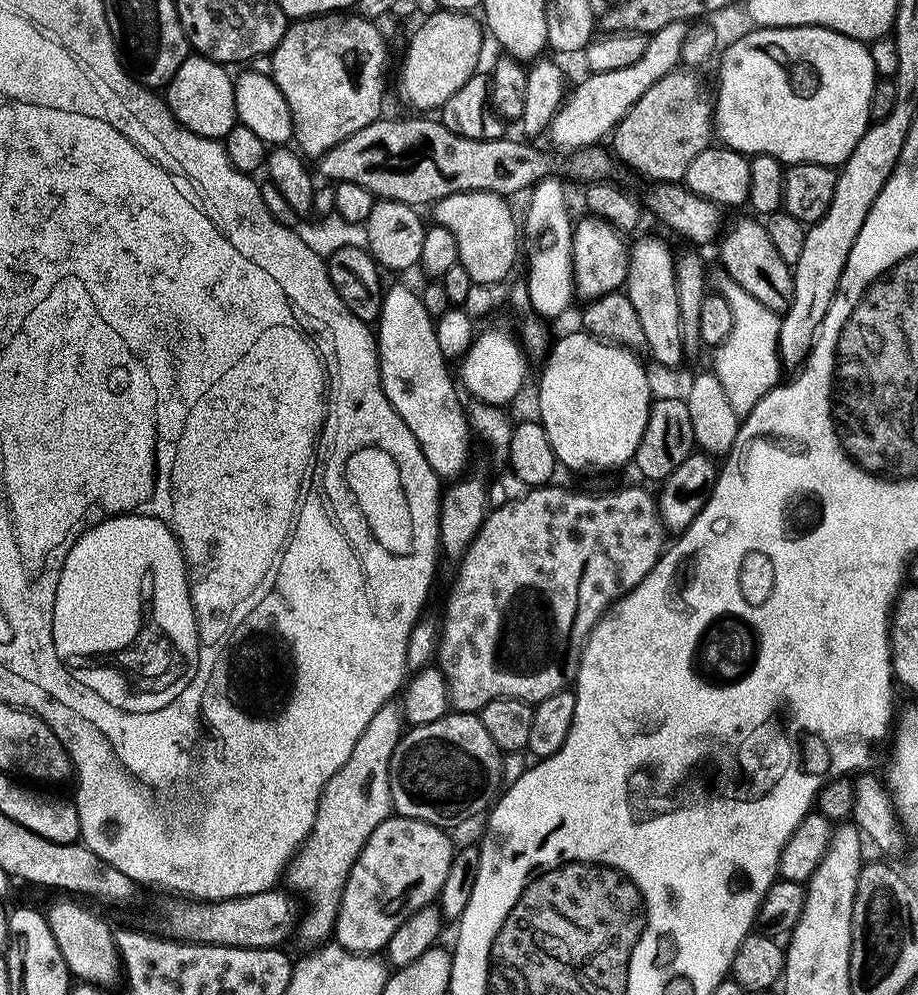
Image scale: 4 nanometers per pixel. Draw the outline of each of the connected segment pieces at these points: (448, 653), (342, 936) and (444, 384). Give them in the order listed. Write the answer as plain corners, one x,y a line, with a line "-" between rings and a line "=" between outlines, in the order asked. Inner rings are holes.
556,482
538,488
528,488
525,496
517,500
508,500
501,508
493,507
485,516
478,534
470,546
459,557
460,569
456,572
456,581
448,592
448,601
444,604
444,624
439,625
439,640
436,646
435,663
448,679
448,698
451,707
458,712
479,713
486,702
494,698
518,698
527,704
537,705
540,700
565,691
575,681
580,669
582,650
588,636
594,630
604,613
620,600
627,592
634,590
650,570
660,561
660,554
666,547
666,529
660,521
660,506
655,495
644,488
620,488
617,492
571,492
568,488
559,488
=
393,814
370,834
358,862
346,878
336,919
335,943
347,951
376,954
387,949
390,934
418,910
439,897
454,851
449,833
437,824
=
396,284
387,292
380,301
380,319
374,328
382,390
398,418
410,426
410,434
418,438
418,446
422,446
422,454
426,454
426,462
437,476
459,477
468,464
468,414
465,405
460,405
457,381
453,373
448,373
449,361
438,348
434,319
426,312
421,297
406,285

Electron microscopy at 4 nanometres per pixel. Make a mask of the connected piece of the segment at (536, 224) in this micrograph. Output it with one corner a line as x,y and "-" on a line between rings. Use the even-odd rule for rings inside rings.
555,178
541,179
532,197
528,200
528,209
522,218
522,232
528,235
528,300
537,312
537,317
560,316
574,301
574,285
572,283
572,226
574,216
568,213
568,192
564,184

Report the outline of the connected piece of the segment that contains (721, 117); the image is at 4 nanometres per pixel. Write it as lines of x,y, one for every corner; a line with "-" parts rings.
757,27
756,32
748,32
740,36
724,53
719,53
720,58
720,85
714,88
714,132
719,143
725,148
747,154
749,157
773,156
784,166
789,164
830,164
839,166
844,159
858,146
858,138
862,138
864,131
872,120
870,114
870,98
876,85
878,75
874,62
871,60
869,45
863,40
855,40
841,32
829,28
762,28

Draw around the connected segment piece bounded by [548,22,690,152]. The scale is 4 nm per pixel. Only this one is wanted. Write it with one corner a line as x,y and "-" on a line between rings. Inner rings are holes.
672,22
661,30
651,33
642,57
621,70
595,72
585,75
585,79
563,99
559,110
549,124
548,137
551,142
573,152
585,146
597,145
615,129
620,120
658,79
675,71
681,63
681,49
689,31
686,22

